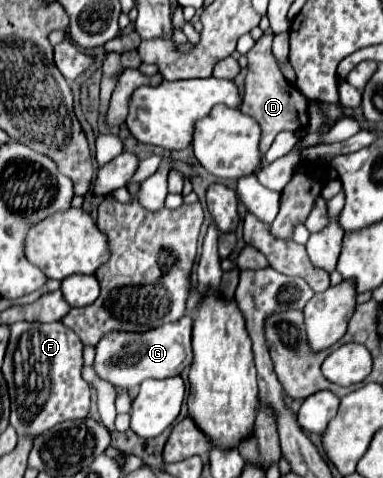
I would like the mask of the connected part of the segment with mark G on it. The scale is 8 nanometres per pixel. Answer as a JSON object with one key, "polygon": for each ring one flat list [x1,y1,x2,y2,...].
{"polygon":[[189,315,175,323,161,325,147,333,111,333,105,335,95,347,97,357,93,369,105,381,121,389,135,389,145,379,165,379,181,375,185,367,193,363,191,351,191,323]]}

